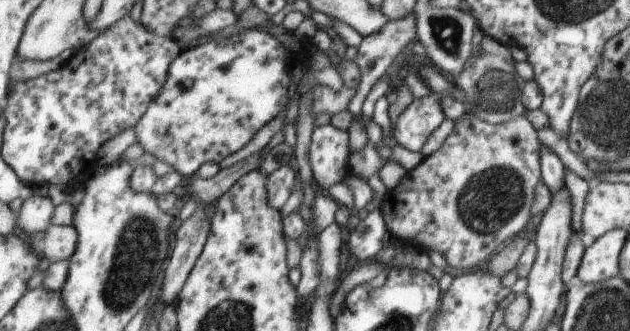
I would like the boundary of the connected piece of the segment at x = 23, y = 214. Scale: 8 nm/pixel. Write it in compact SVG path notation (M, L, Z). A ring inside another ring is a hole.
M33 195L25 200L20 210L20 234L35 235L41 231L47 232L54 223L53 218L57 208L53 199Z

